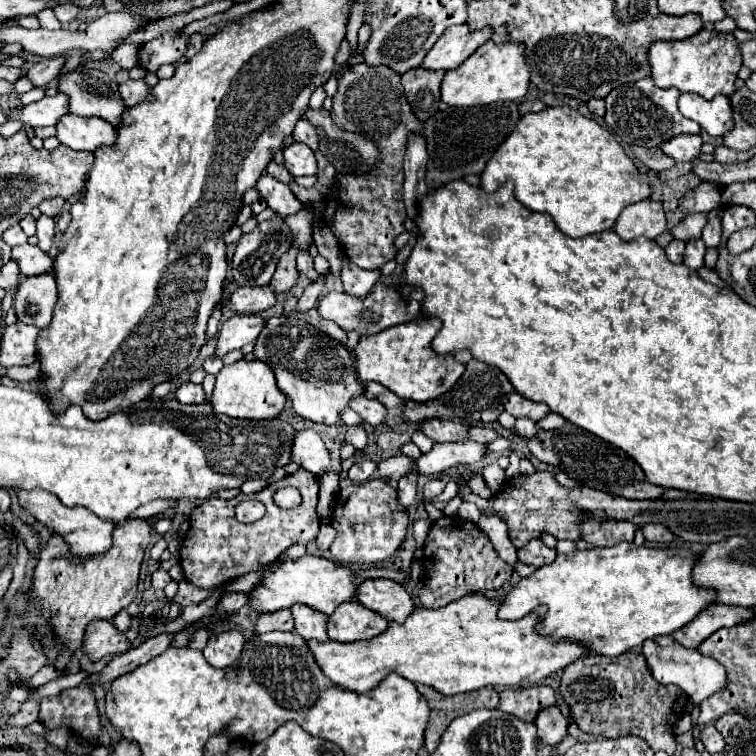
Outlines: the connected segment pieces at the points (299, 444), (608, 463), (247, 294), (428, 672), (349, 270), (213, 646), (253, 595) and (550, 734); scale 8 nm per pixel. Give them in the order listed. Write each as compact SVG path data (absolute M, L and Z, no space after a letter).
M302 430L294 438L292 460L298 466L310 470L314 476L320 476L324 470L328 470L330 454L328 454L322 438L314 430Z
M566 424L560 430L548 430L548 432L538 432L534 438L524 438L524 442L528 444L530 452L546 464L556 466L558 470L562 470L564 474L568 474L572 480L588 486L588 488L596 488L596 490L604 490L616 496L624 496L628 500L648 500L648 498L660 498L660 494L664 494L664 488L654 486L646 480L642 468L620 448L608 444L606 440L574 426L574 424Z
M240 286L228 300L228 308L240 314L260 314L276 304L272 286Z
M478 594L464 598L442 608L416 608L404 624L390 622L390 626L370 638L358 642L316 642L306 640L320 670L346 690L364 694L376 688L388 674L398 674L410 682L422 682L442 694L460 694L484 686L528 688L548 678L550 674L566 668L588 652L574 642L550 644L534 630L544 606L528 614L524 620L498 620L496 610L500 602Z
M348 258L342 264L342 284L344 284L344 292L350 296L366 296L370 294L372 286L376 284L376 280L380 280L380 270L360 270L358 266L352 266L352 262L348 262Z
M236 630L222 632L216 636L210 636L204 656L208 664L214 668L238 668L240 666L240 652L244 646L244 636Z
M306 554L296 560L284 558L278 564L272 564L272 568L264 568L260 584L248 592L248 606L266 614L282 608L292 608L294 604L306 604L330 616L338 604L352 600L354 594L356 576L348 566Z
M558 706L544 708L536 718L536 726L538 726L538 738L546 746L560 744L562 738L568 734L568 718L562 714Z

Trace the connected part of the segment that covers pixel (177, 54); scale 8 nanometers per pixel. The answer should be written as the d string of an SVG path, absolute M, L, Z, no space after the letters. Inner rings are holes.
M168 30L162 36L146 42L138 50L138 64L146 72L156 72L162 64L176 64L184 58L188 48L188 36L180 30Z

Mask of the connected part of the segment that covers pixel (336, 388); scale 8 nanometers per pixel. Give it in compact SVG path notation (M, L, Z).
M270 318L256 340L254 356L274 370L278 388L292 400L294 412L304 420L334 426L340 422L340 414L348 408L348 402L364 394L352 352L332 336L318 332L306 320Z

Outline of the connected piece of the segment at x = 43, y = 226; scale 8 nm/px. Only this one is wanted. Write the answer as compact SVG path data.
M40 214L40 218L36 220L36 236L38 236L38 248L48 252L52 242L54 242L54 234L56 234L56 220Z

